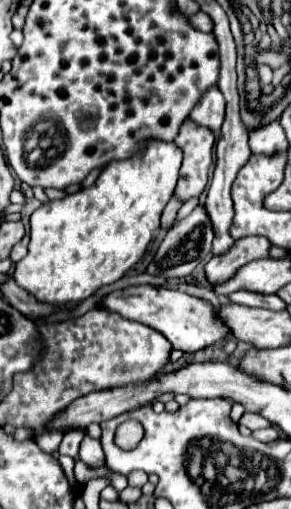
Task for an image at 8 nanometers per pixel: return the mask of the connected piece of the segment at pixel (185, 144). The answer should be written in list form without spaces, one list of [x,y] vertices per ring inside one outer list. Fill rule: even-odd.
[[[189,118],[183,122],[183,128],[175,138],[175,144],[183,150],[183,166],[175,198],[201,196],[209,180],[215,142],[216,138],[209,128],[203,128]]]

